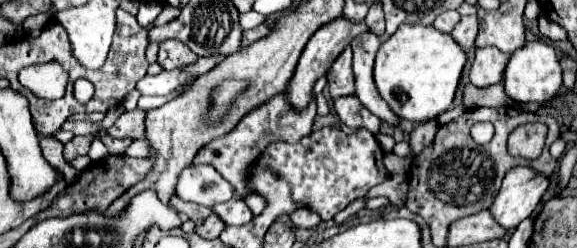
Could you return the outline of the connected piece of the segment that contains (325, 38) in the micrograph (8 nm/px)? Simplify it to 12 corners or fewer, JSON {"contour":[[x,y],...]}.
{"contour":[[338,21],[320,27],[304,47],[286,85],[288,103],[302,111],[314,83],[364,23]]}

